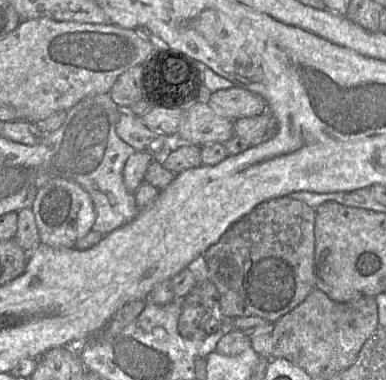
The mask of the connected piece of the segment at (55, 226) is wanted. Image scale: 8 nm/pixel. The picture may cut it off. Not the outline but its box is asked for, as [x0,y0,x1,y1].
[31,178,96,248]

